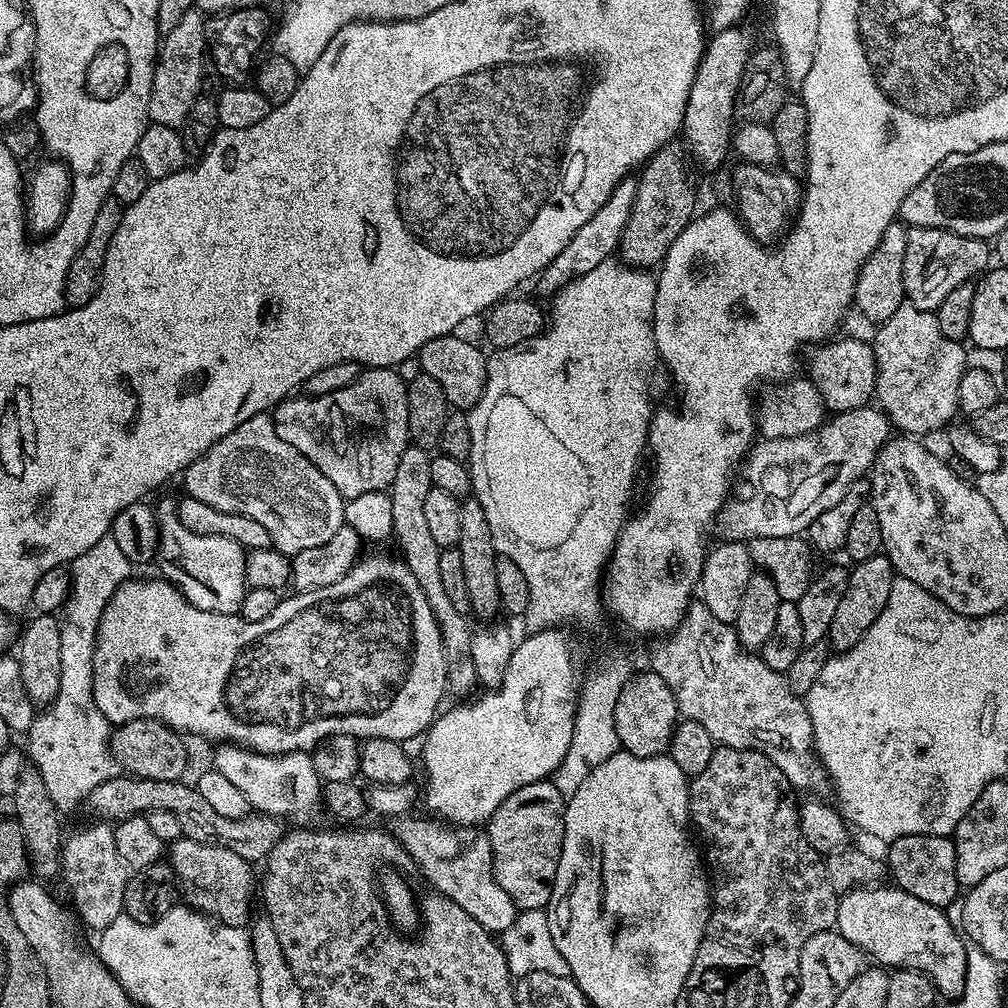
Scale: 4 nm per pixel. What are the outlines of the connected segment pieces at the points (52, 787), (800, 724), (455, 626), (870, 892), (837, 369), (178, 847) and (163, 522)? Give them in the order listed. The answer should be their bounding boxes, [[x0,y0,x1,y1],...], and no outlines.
[[26,534,132,814],[650,602,826,789],[387,446,478,698],[835,886,967,997],[809,338,876,414],[166,838,253,928],[154,499,246,616]]

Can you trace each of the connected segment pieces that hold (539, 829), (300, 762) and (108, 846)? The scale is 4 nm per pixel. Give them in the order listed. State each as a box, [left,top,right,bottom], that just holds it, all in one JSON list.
[[486,780,566,910],[211,742,322,816],[60,822,130,930]]

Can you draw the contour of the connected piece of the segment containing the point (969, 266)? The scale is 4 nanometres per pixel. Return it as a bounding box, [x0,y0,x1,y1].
[902,227,990,312]

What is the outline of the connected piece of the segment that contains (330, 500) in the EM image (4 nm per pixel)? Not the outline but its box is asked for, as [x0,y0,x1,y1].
[182,412,345,558]

